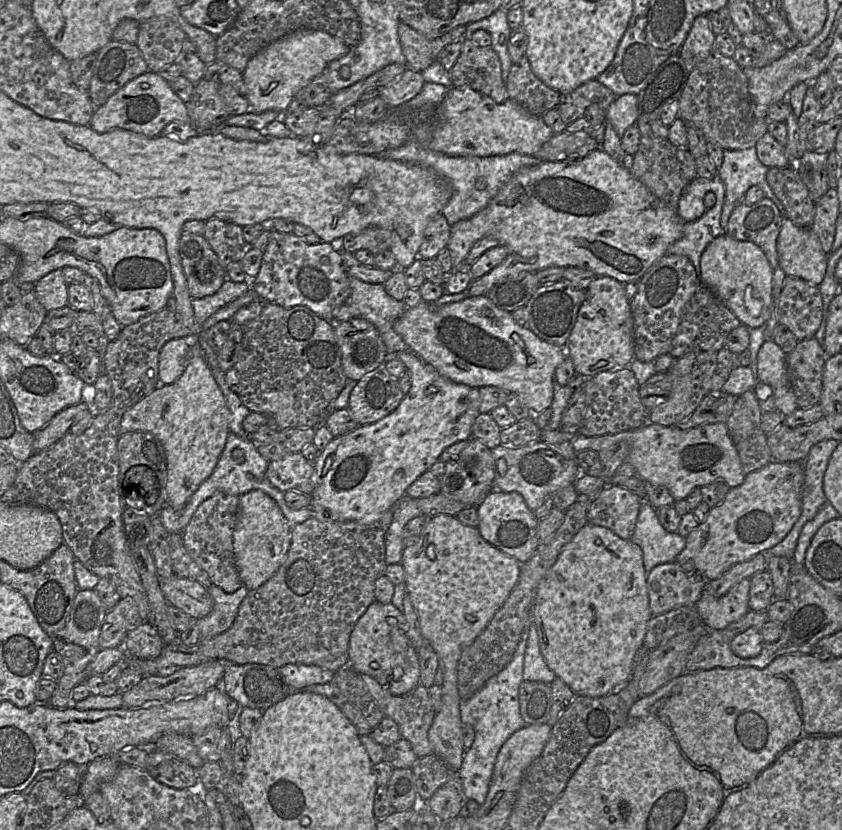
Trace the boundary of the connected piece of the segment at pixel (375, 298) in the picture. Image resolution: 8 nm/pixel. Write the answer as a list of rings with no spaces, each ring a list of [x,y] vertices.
[[[350,276],[351,293],[348,302],[359,311],[359,317],[371,322],[378,330],[380,337],[388,353],[399,351],[410,351],[403,338],[397,334],[393,324],[406,310],[407,306],[403,301],[392,298],[386,291],[383,284],[373,284],[364,282],[356,277]]]

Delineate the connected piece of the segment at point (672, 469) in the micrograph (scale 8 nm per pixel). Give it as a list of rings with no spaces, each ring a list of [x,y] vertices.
[[[648,422],[640,428],[616,434],[577,435],[572,446],[577,453],[583,450],[599,452],[620,442],[628,444],[626,461],[633,465],[637,476],[645,482],[666,487],[675,500],[686,499],[694,488],[717,481],[724,481],[734,488],[741,485],[746,477],[726,422],[703,424],[686,430]]]

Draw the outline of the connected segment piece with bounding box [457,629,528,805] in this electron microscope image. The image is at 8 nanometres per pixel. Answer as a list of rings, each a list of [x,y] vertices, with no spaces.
[[[525,629],[517,649],[509,664],[471,698],[460,701],[460,717],[463,724],[470,725],[475,731],[475,739],[471,747],[466,749],[462,766],[457,777],[462,784],[465,800],[475,800],[482,805],[487,797],[489,785],[497,754],[504,742],[526,723],[519,709],[519,686],[523,681],[523,663],[527,645],[528,631]]]

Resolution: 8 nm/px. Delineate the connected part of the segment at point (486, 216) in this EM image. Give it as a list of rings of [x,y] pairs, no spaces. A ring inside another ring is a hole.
[[[597,149],[590,152],[582,159],[566,160],[566,161],[541,161],[534,166],[522,167],[501,186],[497,194],[488,202],[488,204],[477,214],[468,219],[463,219],[455,223],[451,227],[450,239],[447,247],[452,257],[453,273],[464,270],[469,273],[469,266],[464,262],[472,246],[480,239],[487,236],[494,236],[499,241],[499,245],[503,245],[508,249],[506,258],[490,272],[484,276],[472,280],[467,288],[469,296],[481,296],[486,293],[499,280],[519,274],[520,272],[536,272],[549,267],[576,267],[592,271],[599,276],[609,276],[622,284],[630,281],[640,280],[642,276],[650,269],[650,267],[661,257],[666,255],[669,247],[682,237],[684,221],[678,214],[678,210],[668,207],[663,201],[657,198],[642,182],[636,179],[629,169],[615,162],[605,151]]]

